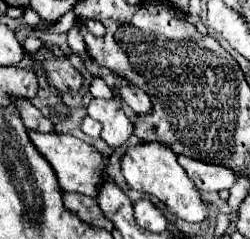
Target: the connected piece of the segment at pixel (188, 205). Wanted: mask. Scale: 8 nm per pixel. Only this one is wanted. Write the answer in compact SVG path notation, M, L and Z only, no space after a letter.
M140 142L126 150L126 154L120 158L122 174L130 188L146 192L162 200L178 218L186 222L202 222L208 214L204 200L200 198L200 192L184 172L184 168L176 162L176 154L166 148L166 144L160 142Z

